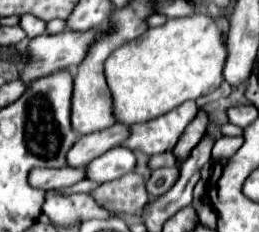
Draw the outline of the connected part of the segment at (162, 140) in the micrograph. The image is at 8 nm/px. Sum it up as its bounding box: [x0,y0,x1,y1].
[123,101,199,155]

